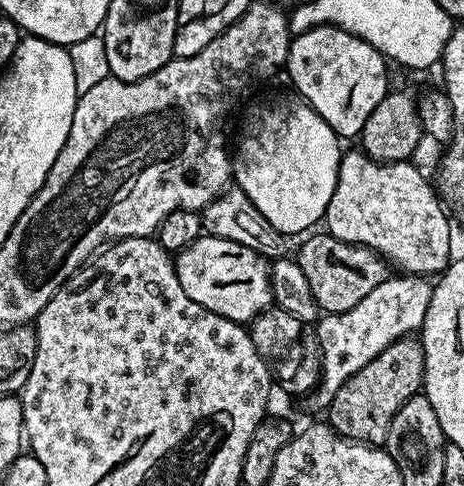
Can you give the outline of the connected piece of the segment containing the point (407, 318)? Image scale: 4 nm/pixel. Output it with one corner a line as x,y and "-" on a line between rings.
388,276
361,304
353,304
340,314
329,314
320,317
317,322
317,341
321,355
321,390
325,394
315,392
309,401
315,410
322,411
328,405
328,396
335,394
349,376
353,376
373,356
381,356
389,344
399,338
406,338
418,331
425,320
425,312
429,312
432,283
423,276

